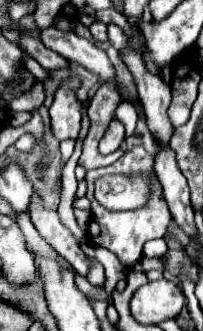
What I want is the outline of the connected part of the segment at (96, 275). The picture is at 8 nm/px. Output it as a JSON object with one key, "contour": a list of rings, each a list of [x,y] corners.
{"contour":[[[89,257],[89,273],[87,273],[87,281],[89,281],[91,285],[101,285],[101,283],[105,281],[103,265],[101,265],[97,259],[93,259],[93,257]]]}

